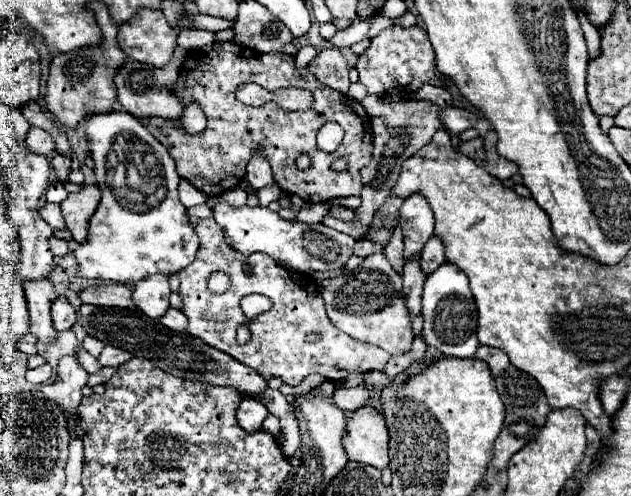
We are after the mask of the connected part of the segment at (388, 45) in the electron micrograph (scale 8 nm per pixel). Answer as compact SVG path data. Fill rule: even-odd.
M391 26L371 40L369 50L357 60L359 82L367 88L367 94L375 96L409 96L423 84L441 84L435 78L435 54L427 34L419 26L399 28ZM381 70L391 78L381 78Z

